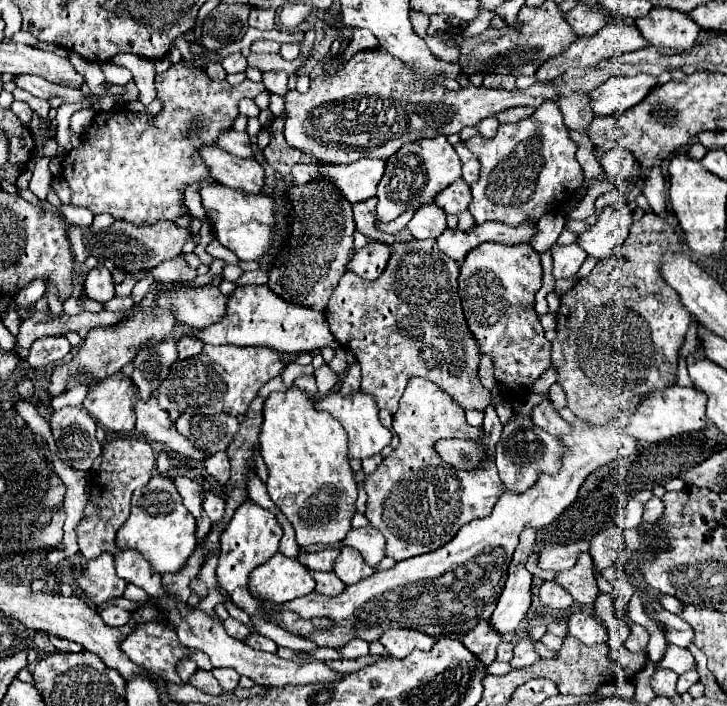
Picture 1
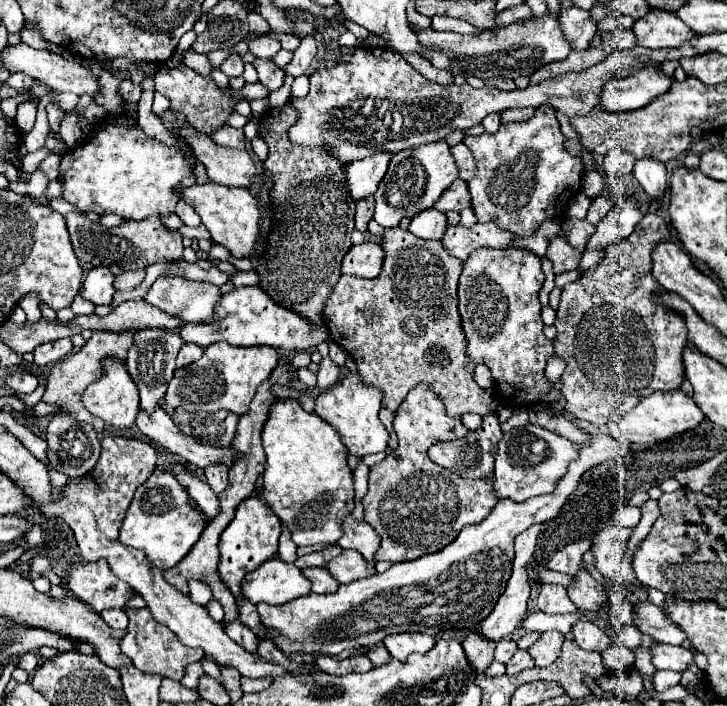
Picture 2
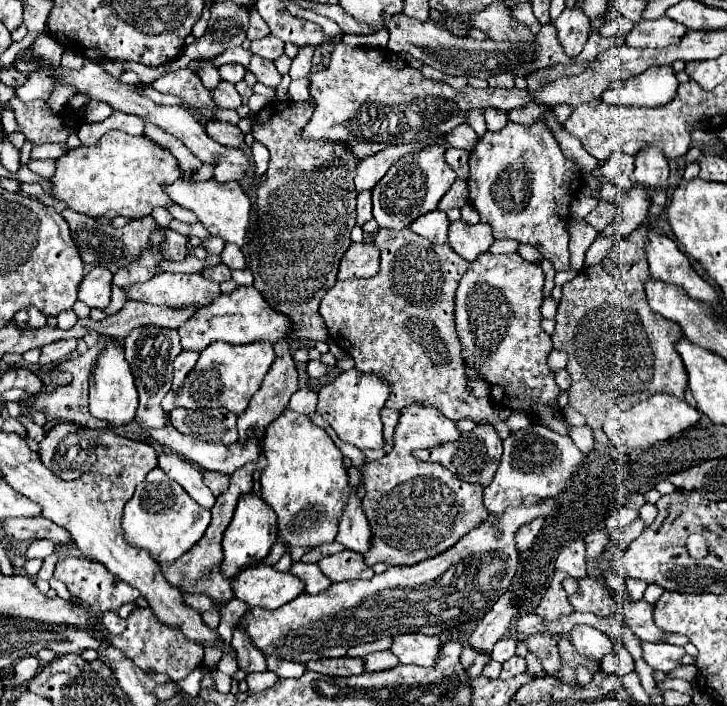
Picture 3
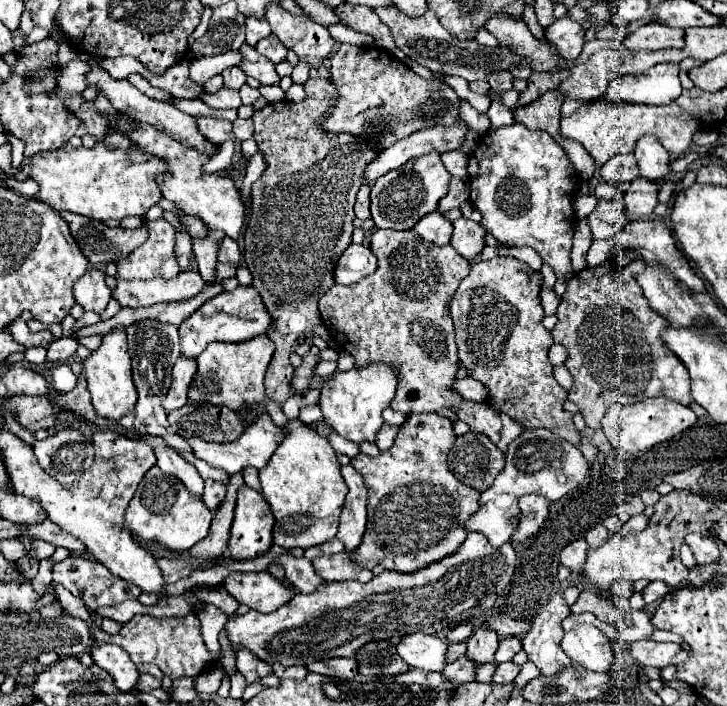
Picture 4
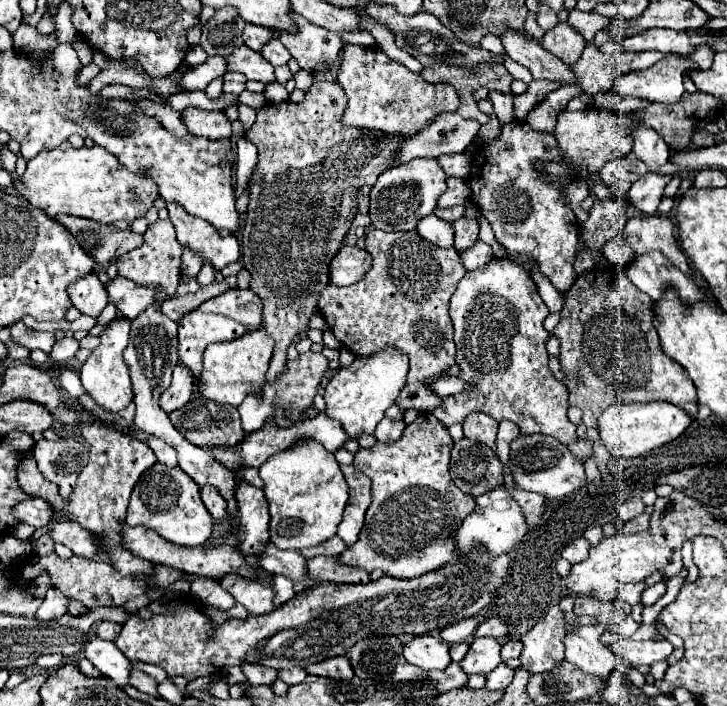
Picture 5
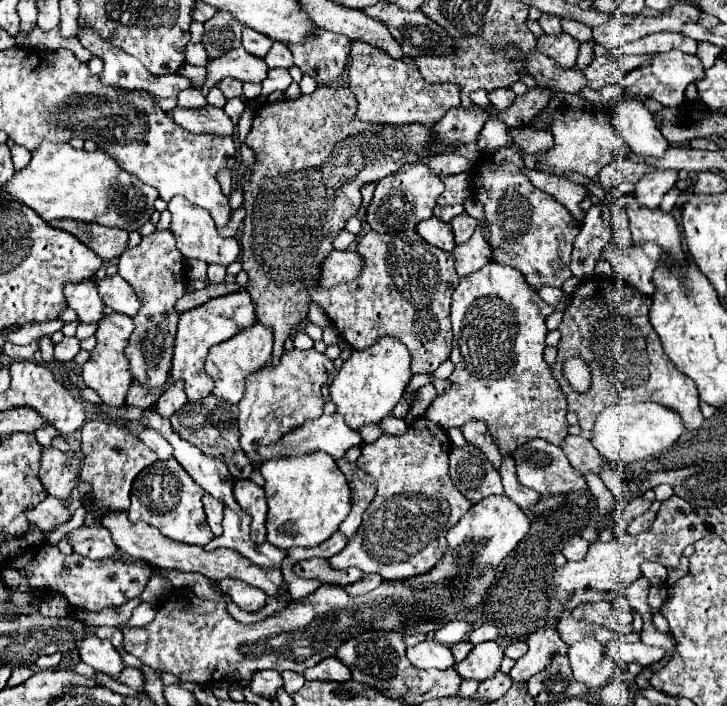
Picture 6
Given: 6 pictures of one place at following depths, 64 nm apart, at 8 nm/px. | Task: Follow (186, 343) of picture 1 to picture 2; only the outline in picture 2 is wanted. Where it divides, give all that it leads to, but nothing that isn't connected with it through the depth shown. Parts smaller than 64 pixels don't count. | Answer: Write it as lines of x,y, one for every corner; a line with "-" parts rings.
184,344
184,346
180,348
180,352
178,352
178,358
176,358
176,370
182,370
184,366
200,360
202,352
204,352
204,350
200,350
196,344

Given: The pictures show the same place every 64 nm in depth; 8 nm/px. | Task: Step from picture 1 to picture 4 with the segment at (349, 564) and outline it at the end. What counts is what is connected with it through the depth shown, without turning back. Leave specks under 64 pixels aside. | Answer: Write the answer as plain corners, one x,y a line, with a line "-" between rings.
350,552
320,556
320,558
312,560
312,566
316,568
316,574
326,582
338,582
338,580
368,582
374,576
372,570
366,570
366,568
360,568
358,564
352,564

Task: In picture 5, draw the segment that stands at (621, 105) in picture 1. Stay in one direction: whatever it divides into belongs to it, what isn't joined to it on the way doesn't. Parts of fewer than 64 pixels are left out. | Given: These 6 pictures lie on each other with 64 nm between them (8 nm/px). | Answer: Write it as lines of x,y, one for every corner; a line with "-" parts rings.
668,54
648,70
628,72
614,82
616,94
646,98
650,102
676,104
684,94
684,76
698,70
698,64
682,54

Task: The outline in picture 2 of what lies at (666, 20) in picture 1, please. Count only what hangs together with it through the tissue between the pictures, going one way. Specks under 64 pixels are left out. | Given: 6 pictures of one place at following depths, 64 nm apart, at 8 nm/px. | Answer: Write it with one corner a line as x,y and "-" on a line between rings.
652,10
644,20
636,20
632,26
636,44
644,48
678,48
694,32
680,22
674,12

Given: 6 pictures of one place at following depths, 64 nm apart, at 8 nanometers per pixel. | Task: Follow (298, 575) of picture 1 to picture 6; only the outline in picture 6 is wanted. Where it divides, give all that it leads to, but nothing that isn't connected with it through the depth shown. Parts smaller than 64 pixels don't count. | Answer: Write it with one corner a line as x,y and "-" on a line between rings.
234,578
220,580
220,590
246,612
258,612
266,604
266,596
258,588
252,588
242,580
234,580

